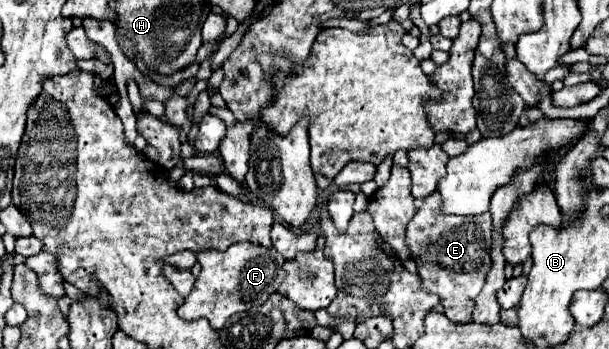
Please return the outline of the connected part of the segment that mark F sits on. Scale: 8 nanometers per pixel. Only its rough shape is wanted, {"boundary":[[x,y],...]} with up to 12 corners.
{"boundary":[[251,242],[197,254],[177,312],[221,330],[277,292],[285,258]]}

